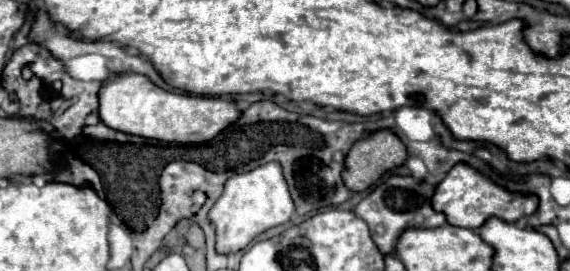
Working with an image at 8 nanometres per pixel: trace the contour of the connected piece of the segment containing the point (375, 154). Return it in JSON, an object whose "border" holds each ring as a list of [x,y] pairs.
{"border":[[[381,129],[365,139],[359,139],[345,159],[343,183],[351,191],[365,191],[381,179],[389,169],[401,167],[407,161],[407,149],[401,139]]]}

